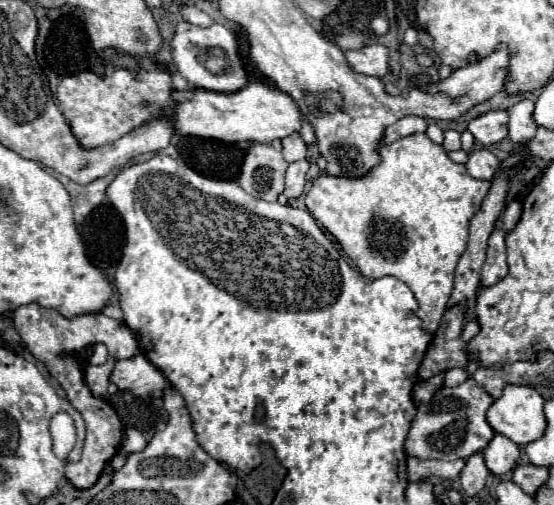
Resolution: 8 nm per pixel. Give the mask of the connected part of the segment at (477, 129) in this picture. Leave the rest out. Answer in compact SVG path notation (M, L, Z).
M488 111L470 121L468 131L482 145L498 143L506 137L506 111Z

